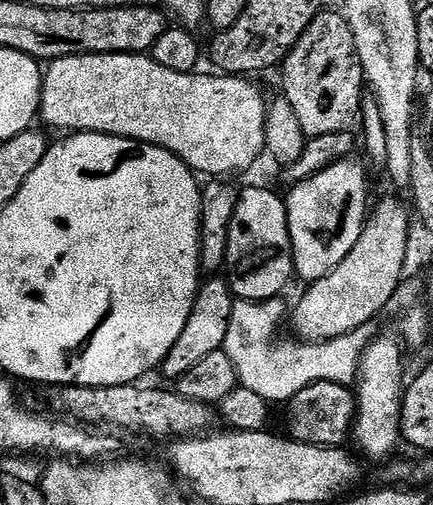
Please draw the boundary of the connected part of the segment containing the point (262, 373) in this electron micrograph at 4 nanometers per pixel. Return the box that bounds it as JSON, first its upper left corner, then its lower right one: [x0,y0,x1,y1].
[223,300,369,403]

